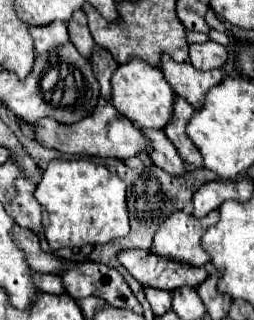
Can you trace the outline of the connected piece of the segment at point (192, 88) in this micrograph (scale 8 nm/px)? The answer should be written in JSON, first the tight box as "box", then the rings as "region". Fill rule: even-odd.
{"box":[161,55,225,109],"region":[[[169,55],[161,57],[161,71],[167,79],[167,83],[173,87],[177,95],[187,99],[195,109],[203,107],[205,95],[211,87],[219,85],[221,79],[225,77],[221,69],[211,69],[211,71],[199,71],[195,69],[189,61],[177,63]]]}

